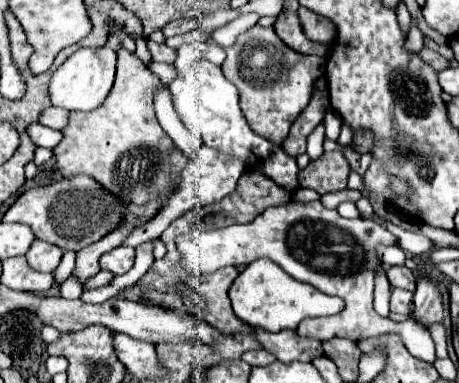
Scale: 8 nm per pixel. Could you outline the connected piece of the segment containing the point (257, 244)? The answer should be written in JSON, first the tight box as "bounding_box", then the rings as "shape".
{"bounding_box":[175,201,436,363],"shape":[[[289,201],[285,205],[267,209],[267,213],[259,215],[247,225],[231,225],[213,231],[191,231],[179,235],[175,241],[181,255],[179,263],[195,277],[215,273],[227,265],[249,265],[259,257],[267,257],[281,265],[293,279],[309,283],[327,295],[339,295],[345,301],[345,309],[337,315],[301,321],[297,327],[299,337],[313,337],[319,341],[347,337],[359,341],[383,333],[398,333],[414,357],[433,363],[436,359],[435,344],[427,328],[413,318],[396,323],[387,317],[379,317],[379,313],[373,309],[373,277],[379,261],[375,247],[379,243],[393,245],[397,243],[397,237],[375,221],[345,219],[337,211],[325,209],[321,201]]]}

